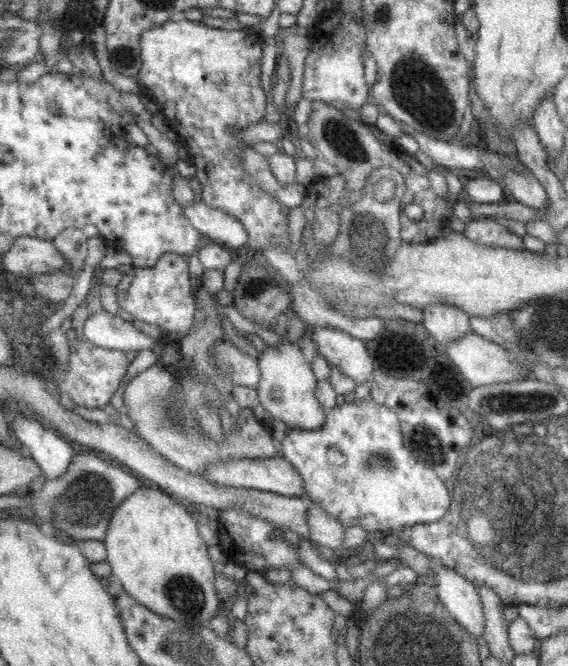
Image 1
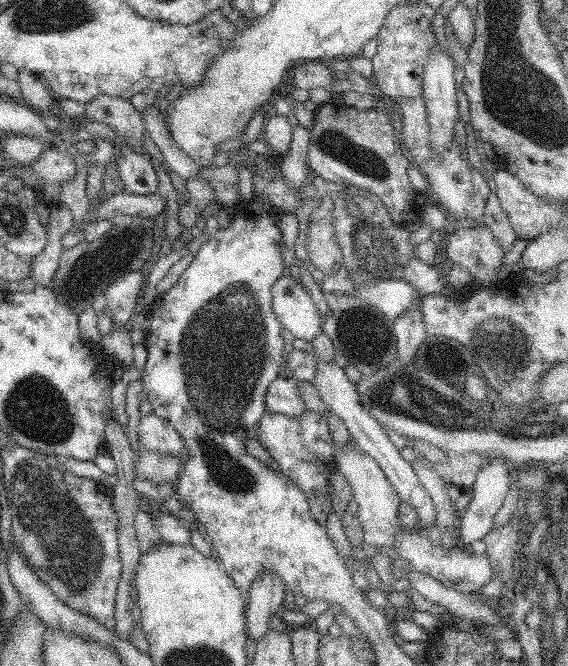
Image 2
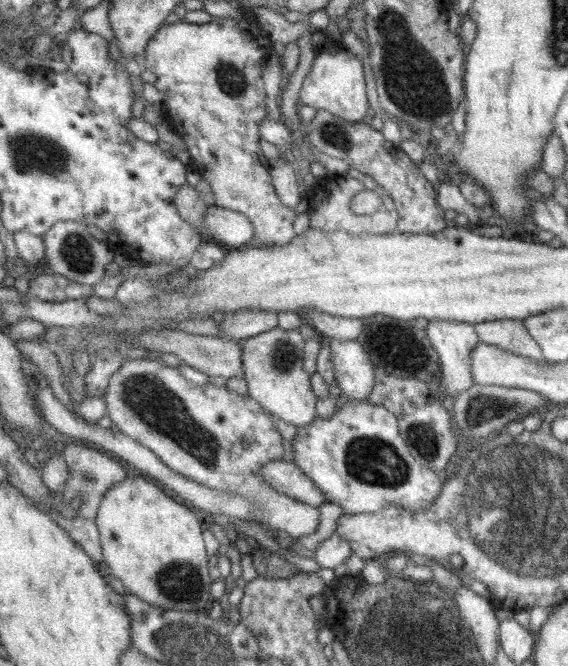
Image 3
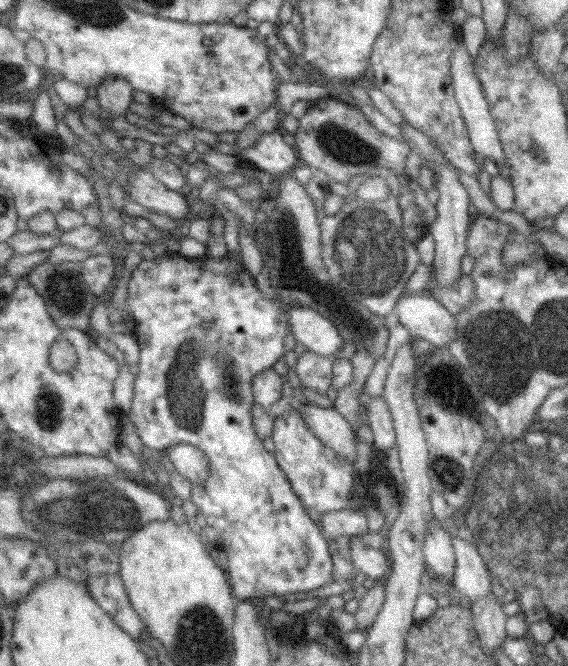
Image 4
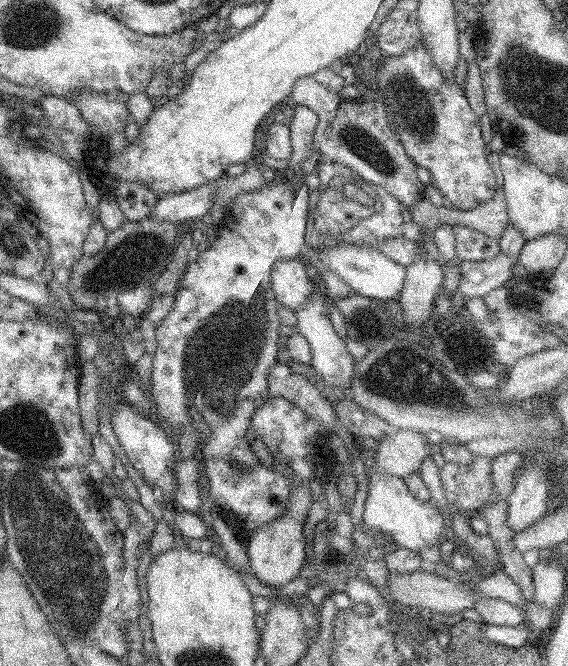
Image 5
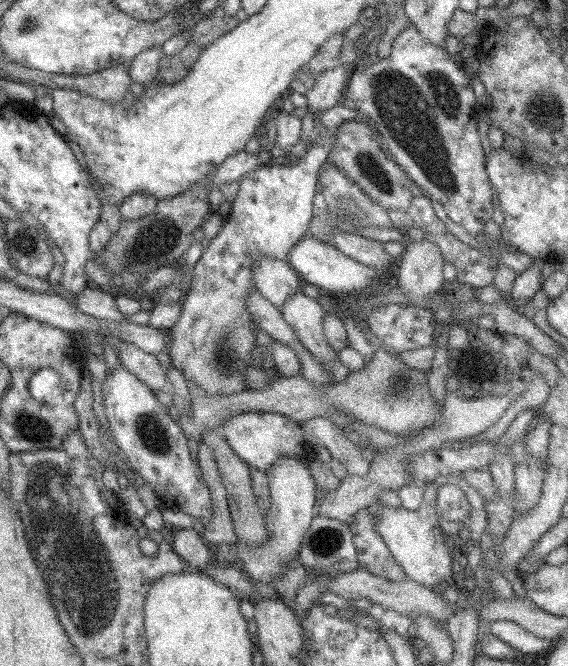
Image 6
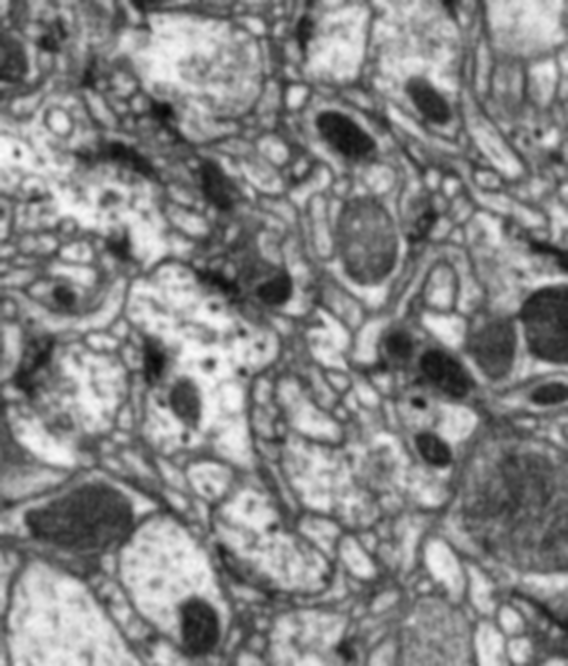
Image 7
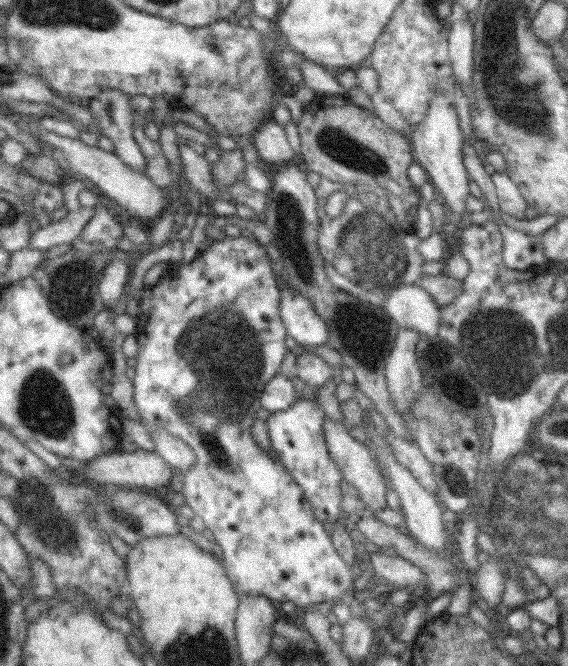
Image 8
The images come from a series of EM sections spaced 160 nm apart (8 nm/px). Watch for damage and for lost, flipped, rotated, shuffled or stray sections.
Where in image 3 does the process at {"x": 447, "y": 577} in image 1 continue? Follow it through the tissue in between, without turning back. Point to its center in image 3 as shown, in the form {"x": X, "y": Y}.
{"x": 477, "y": 611}

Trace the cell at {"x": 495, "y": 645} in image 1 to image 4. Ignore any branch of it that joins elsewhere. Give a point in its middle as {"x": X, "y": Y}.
{"x": 471, "y": 579}

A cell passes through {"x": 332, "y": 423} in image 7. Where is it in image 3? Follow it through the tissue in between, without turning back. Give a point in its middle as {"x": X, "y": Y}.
{"x": 274, "y": 363}

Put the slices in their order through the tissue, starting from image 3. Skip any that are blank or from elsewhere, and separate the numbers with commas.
3, 1, 7, 4, 8, 2, 5, 6

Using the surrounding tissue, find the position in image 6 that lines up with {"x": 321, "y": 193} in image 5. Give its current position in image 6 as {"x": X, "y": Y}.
{"x": 316, "y": 206}

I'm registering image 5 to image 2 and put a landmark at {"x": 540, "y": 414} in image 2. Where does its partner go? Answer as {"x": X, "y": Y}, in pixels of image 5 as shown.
{"x": 545, "y": 401}

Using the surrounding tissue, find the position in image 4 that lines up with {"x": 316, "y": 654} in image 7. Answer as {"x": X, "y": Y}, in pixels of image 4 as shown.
{"x": 312, "y": 644}

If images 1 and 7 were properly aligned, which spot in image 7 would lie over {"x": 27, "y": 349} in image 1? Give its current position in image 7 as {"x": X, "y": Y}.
{"x": 31, "y": 359}

